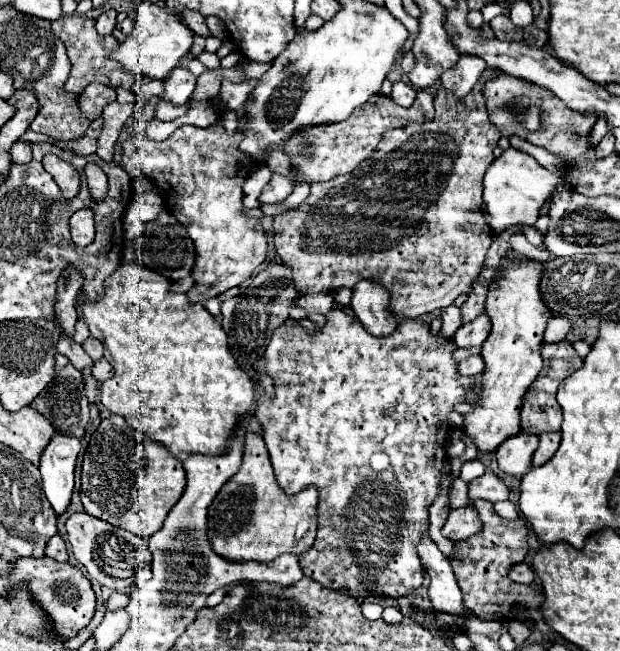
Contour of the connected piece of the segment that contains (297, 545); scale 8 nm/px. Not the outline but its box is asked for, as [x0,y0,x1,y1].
[208,431,318,563]

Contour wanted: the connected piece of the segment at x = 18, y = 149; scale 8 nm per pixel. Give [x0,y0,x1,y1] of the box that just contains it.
[12,141,32,163]

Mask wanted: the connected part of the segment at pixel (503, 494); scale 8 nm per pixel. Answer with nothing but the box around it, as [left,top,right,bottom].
[468,469,510,503]

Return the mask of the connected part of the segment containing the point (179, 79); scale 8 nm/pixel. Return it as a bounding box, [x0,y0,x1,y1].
[162,67,196,105]

